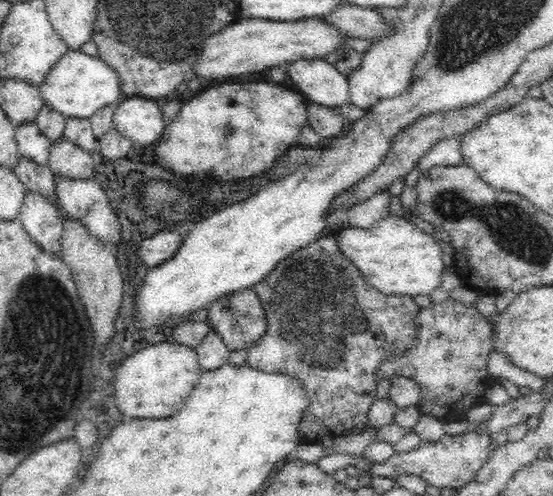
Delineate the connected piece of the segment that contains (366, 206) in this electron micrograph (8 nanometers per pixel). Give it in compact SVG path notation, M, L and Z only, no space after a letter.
M388 188L375 192L359 203L348 208L348 221L350 228L370 228L378 220L390 216L390 192Z

